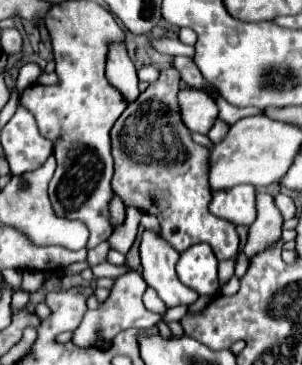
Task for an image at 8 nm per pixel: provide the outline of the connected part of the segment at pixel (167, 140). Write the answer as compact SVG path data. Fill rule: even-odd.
M176 68L162 70L158 82L150 84L116 120L112 128L112 156L116 162L116 172L112 178L114 192L122 198L124 206L134 206L140 212L154 214L160 222L162 236L178 250L184 252L192 244L208 242L216 258L226 260L238 252L238 232L236 226L224 218L210 214L210 184L208 184L208 158L210 150L192 140L192 132L182 122L178 92L180 92L180 72Z

